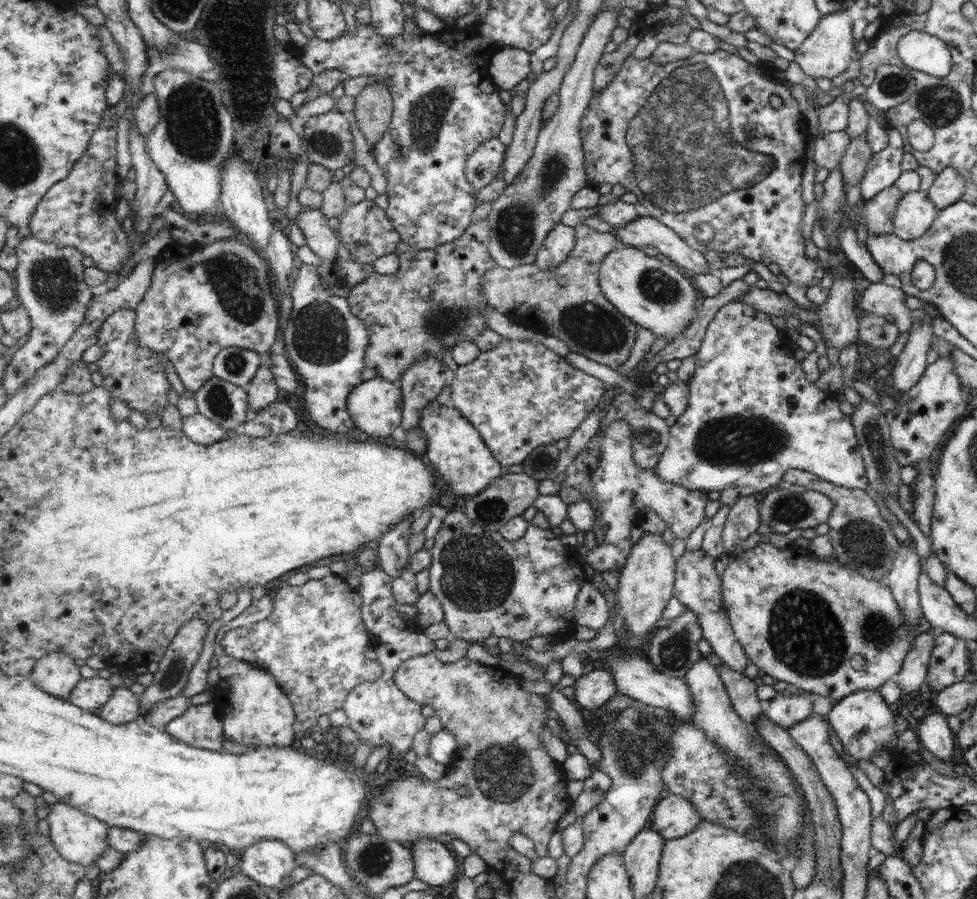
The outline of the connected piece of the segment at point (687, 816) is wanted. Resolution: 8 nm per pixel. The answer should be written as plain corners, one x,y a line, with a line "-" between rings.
664,794
654,810
649,826
665,841
689,835
703,822
695,806
683,796

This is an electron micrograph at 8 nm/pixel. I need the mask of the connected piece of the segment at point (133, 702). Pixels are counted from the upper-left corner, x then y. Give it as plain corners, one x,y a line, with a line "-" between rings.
127,688
114,690
111,701
97,714
113,725
127,725
142,716
139,696

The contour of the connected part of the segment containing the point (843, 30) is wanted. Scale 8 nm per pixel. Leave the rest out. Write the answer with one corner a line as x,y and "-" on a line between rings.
847,11
835,12
819,20
806,40
793,52
794,62
801,71
813,79
831,79
841,74
854,57
854,39

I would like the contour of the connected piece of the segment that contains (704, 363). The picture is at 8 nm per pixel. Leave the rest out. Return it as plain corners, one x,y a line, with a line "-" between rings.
737,300
730,301
722,308
719,308
713,320
706,327
699,349
694,355
695,372
688,382
690,389
688,412
677,419
676,423
670,428
670,442
667,451
655,468
658,470
660,477
665,481
705,494
713,491
721,493
728,487
734,487
739,490
739,488
747,486
754,491
754,495
760,496
769,490
778,488
778,482
782,480
783,474
786,474
790,469
798,469
813,474
820,480
829,482
837,487
865,490
868,481
866,480
862,457
858,452
858,443
849,416
841,413
834,394
821,392
821,390
817,390
817,386
805,380
800,368
800,361
797,361
793,354
793,348
794,345
789,338
773,327
767,314

